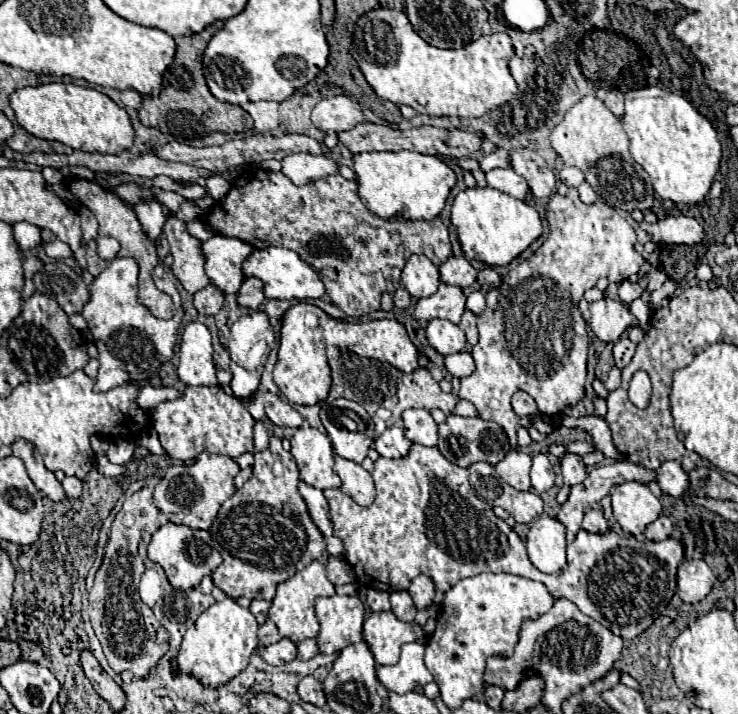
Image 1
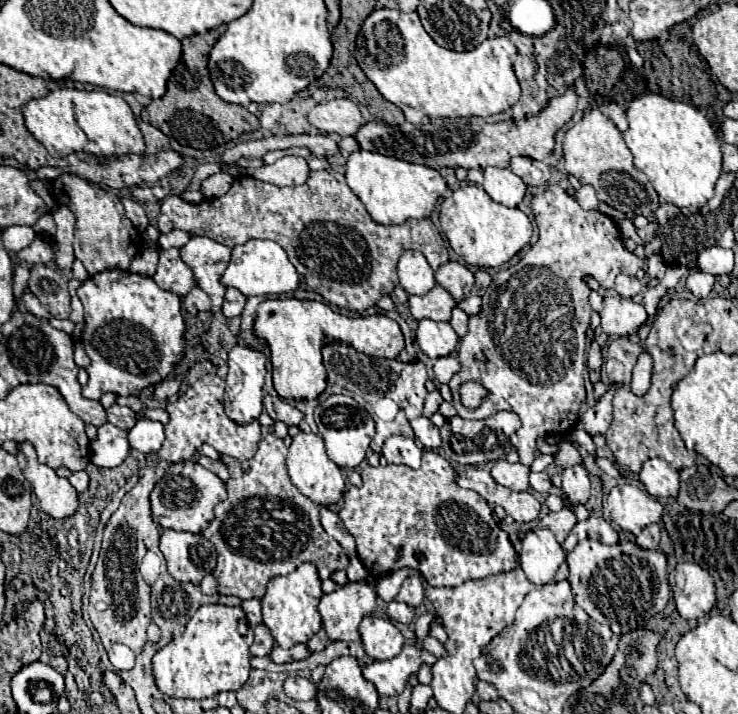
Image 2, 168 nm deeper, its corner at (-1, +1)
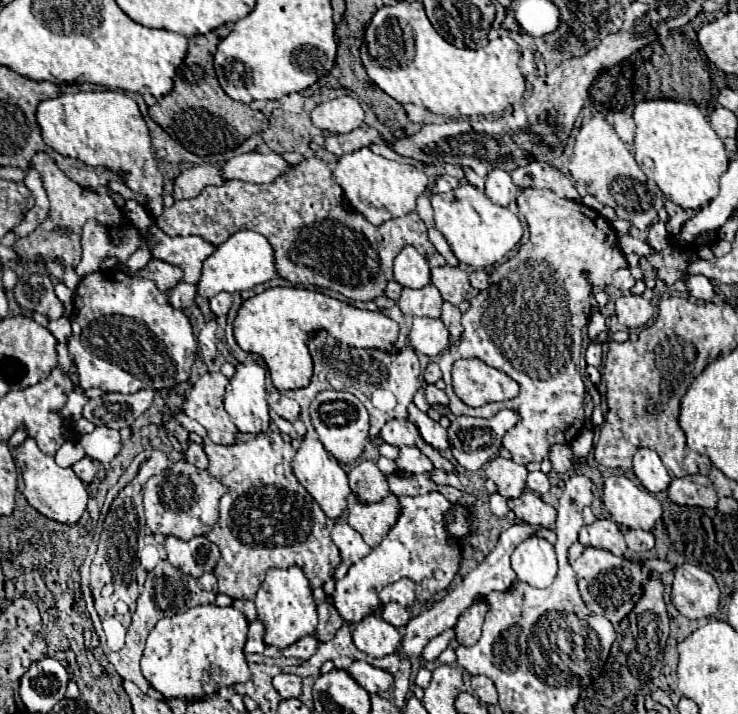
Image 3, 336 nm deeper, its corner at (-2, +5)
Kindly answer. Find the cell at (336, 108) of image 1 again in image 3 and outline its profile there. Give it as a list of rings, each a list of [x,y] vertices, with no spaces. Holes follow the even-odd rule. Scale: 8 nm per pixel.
[[[352,96],[334,98],[318,104],[312,110],[312,124],[330,134],[346,134],[360,128],[364,122],[364,110]]]

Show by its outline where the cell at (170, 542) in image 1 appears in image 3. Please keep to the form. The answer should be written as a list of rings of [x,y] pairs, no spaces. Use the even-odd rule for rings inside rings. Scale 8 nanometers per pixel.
[[[168,536],[164,546],[168,552],[168,562],[194,578],[200,578],[204,572],[212,572],[220,558],[218,546],[212,544],[206,536],[196,536],[188,542],[176,536]]]

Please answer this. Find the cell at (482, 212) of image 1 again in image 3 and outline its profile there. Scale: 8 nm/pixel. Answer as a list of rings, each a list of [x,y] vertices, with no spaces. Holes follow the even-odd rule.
[[[468,182],[446,194],[432,196],[432,208],[436,230],[446,238],[454,256],[472,268],[486,268],[500,262],[522,238],[522,224],[518,216],[508,208],[492,204],[484,192]]]

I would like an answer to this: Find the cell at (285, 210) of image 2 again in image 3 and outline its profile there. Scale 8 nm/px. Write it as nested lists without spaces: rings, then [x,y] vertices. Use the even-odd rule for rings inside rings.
[[[318,156],[302,160],[290,166],[286,174],[280,174],[270,184],[250,184],[242,180],[228,180],[222,186],[206,186],[202,194],[190,200],[178,200],[174,206],[164,208],[162,216],[156,220],[168,236],[200,236],[206,242],[218,246],[240,230],[254,230],[268,238],[274,246],[274,266],[280,278],[286,278],[294,286],[320,286],[344,294],[350,300],[376,300],[384,294],[386,284],[392,280],[392,260],[406,246],[414,246],[422,256],[426,256],[430,266],[446,266],[444,256],[428,240],[426,224],[416,212],[400,218],[392,218],[382,226],[372,226],[362,214],[350,212],[342,198],[342,188],[332,180],[332,172],[324,160]]]

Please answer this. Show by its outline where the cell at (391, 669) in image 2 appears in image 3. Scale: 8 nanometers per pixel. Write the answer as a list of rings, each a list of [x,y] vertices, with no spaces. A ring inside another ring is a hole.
[[[354,660],[346,672],[368,692],[368,694],[384,694],[388,688],[392,688],[394,678],[392,674],[370,666],[368,662],[358,662]]]

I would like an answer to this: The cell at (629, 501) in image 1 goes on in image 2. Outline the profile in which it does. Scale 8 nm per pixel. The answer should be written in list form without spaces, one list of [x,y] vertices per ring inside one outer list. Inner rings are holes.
[[[617,484],[607,498],[611,522],[621,530],[639,534],[647,524],[661,522],[663,506],[645,490],[633,484]]]

